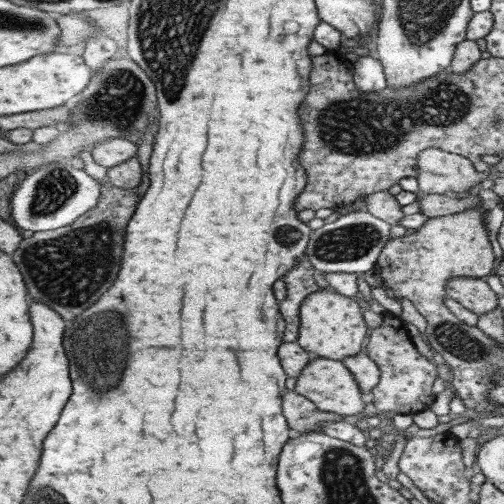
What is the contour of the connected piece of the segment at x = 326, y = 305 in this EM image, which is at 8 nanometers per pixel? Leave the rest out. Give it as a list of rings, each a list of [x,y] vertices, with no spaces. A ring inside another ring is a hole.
[[[322,288],[308,296],[302,302],[301,333],[298,342],[306,352],[315,357],[343,361],[350,356],[360,355],[364,350],[364,338],[369,336],[370,329],[354,298],[342,296],[337,291]]]

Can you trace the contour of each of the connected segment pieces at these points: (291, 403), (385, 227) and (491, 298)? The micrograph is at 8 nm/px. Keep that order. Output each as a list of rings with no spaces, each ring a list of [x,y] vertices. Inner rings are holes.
[[[297,390],[288,391],[284,400],[284,412],[296,434],[306,433],[306,431],[320,431],[324,422],[343,422],[340,415],[318,410],[312,401],[306,399]]]
[[[365,210],[355,211],[332,223],[324,223],[321,228],[314,230],[305,254],[308,255],[313,268],[322,274],[328,272],[366,274],[373,270],[378,262],[381,250],[388,242],[390,227],[391,224]]]
[[[454,278],[446,286],[448,297],[458,301],[474,314],[488,314],[498,308],[497,295],[484,279]]]

